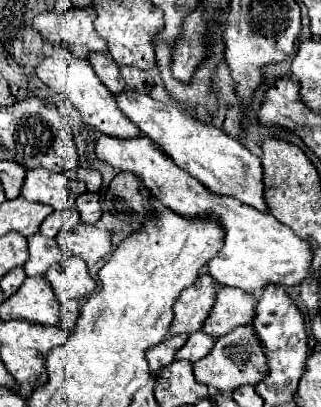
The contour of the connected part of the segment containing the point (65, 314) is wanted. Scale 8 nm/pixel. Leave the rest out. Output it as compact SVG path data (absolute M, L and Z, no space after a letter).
M69 300L69 302L63 302L63 308L61 308L61 320L59 320L59 326L65 330L65 332L71 332L75 328L75 322L77 322L77 316L79 316L79 304L75 300Z

